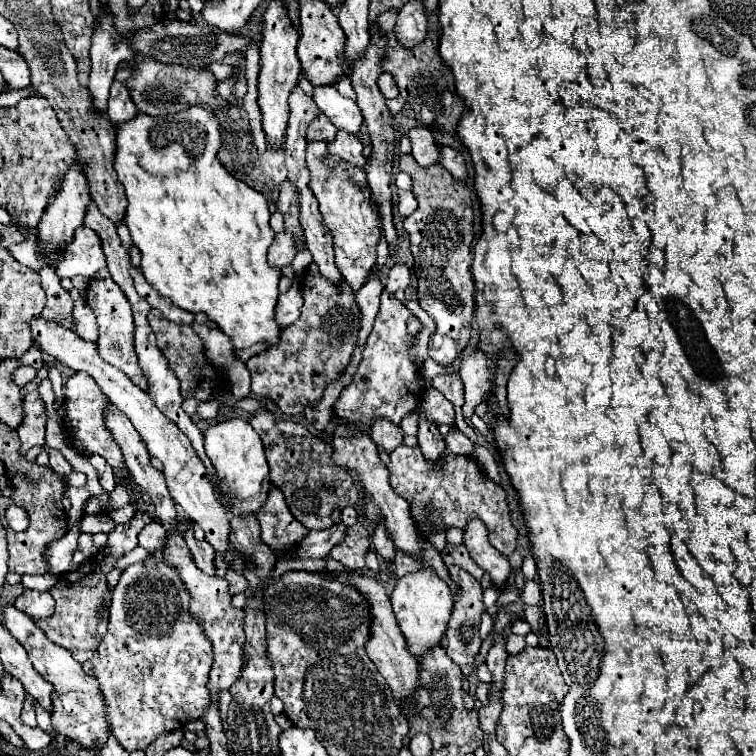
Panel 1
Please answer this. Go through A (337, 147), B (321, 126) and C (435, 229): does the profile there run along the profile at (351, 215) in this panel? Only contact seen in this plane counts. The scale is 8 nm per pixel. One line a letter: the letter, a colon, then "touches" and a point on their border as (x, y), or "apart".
A: touches (340, 158)
B: touches (316, 140)
C: apart

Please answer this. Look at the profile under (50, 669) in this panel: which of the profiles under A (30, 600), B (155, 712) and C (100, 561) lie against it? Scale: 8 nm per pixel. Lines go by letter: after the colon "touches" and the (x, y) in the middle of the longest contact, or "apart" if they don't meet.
A: touches (23, 612)
B: touches (100, 694)
C: touches (57, 643)

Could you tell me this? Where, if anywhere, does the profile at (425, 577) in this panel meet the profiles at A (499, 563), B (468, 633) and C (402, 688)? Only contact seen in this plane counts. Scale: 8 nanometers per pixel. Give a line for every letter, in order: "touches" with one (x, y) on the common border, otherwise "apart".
A: apart
B: touches (449, 618)
C: touches (399, 626)

